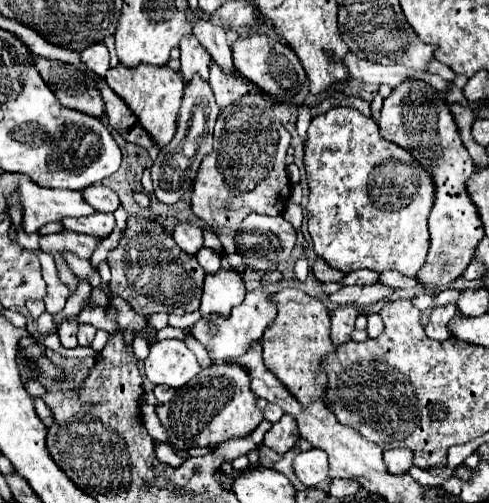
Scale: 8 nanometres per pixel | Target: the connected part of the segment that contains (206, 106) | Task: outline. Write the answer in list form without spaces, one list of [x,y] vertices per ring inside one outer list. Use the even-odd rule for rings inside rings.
[[[194,75],[192,81],[188,81],[184,87],[184,99],[182,99],[182,107],[178,113],[178,135],[174,135],[166,151],[158,153],[154,165],[150,167],[152,181],[154,181],[154,193],[158,201],[166,205],[174,205],[184,195],[184,191],[192,187],[196,179],[196,171],[204,155],[208,155],[214,147],[212,129],[214,129],[216,117],[218,117],[218,105],[214,101],[214,93],[210,85],[200,75]]]

